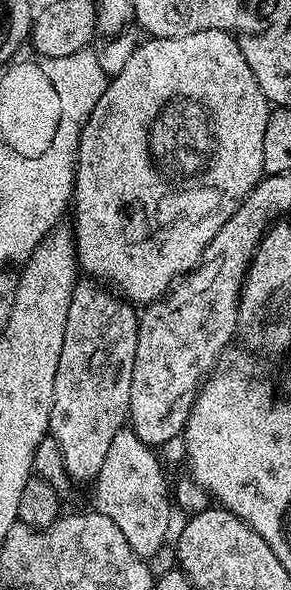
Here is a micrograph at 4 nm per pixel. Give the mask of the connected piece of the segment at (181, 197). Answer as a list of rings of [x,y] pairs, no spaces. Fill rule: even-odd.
[[[204,30],[203,32],[195,32],[194,34],[179,36],[178,38],[150,37],[148,40],[145,40],[149,42],[142,41],[140,44],[136,45],[134,51],[131,52],[131,58],[127,61],[127,64],[124,65],[123,70],[108,79],[103,96],[99,96],[99,100],[95,104],[95,108],[91,112],[91,116],[87,120],[87,124],[81,133],[81,143],[77,149],[77,169],[73,175],[73,197],[71,199],[71,214],[73,210],[74,218],[74,221],[72,220],[71,222],[71,227],[73,229],[73,235],[76,238],[77,265],[82,271],[85,269],[86,272],[89,273],[86,275],[108,284],[120,297],[128,300],[130,303],[138,304],[137,302],[141,302],[140,304],[148,304],[155,301],[157,298],[162,298],[174,282],[188,274],[189,271],[197,265],[197,261],[203,256],[207,244],[211,244],[211,240],[215,240],[215,232],[219,232],[219,228],[223,228],[223,224],[227,224],[227,220],[241,207],[242,200],[256,188],[257,183],[261,181],[265,174],[265,169],[263,168],[263,132],[267,132],[267,120],[271,113],[271,103],[263,96],[263,92],[255,80],[255,72],[251,72],[247,60],[243,60],[240,41],[238,41],[236,37],[233,37],[234,35],[227,30]],[[165,205],[173,207],[171,207],[170,210],[160,210],[160,206]]]

